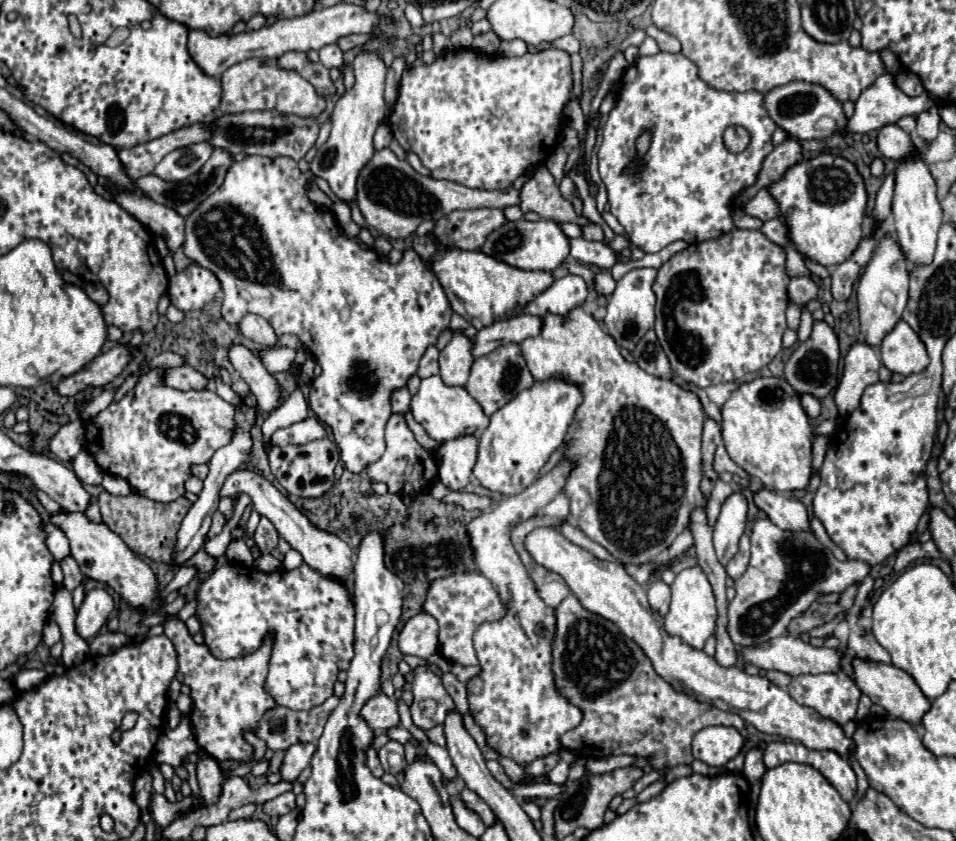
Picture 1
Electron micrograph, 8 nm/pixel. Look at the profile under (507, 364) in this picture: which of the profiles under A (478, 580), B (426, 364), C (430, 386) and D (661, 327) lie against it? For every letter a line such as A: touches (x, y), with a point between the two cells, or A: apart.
A: apart
B: apart
C: touches (476, 401)
D: apart

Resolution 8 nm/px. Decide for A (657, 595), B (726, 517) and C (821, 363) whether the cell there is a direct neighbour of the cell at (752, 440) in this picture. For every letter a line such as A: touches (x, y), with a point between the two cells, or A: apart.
A: apart
B: apart
C: touches (792, 386)

